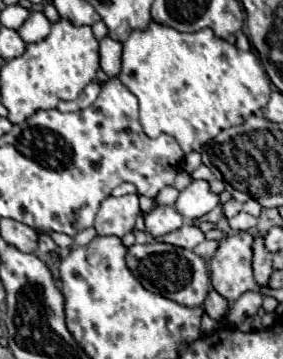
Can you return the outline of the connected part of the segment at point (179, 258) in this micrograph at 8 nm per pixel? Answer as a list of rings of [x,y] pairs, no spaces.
[[[147,243],[147,245],[131,245],[127,253],[127,267],[131,267],[133,275],[147,287],[149,291],[159,289],[159,293],[171,301],[177,301],[185,307],[199,307],[207,299],[211,291],[211,271],[209,261],[199,257],[189,249],[181,249],[167,243]]]

